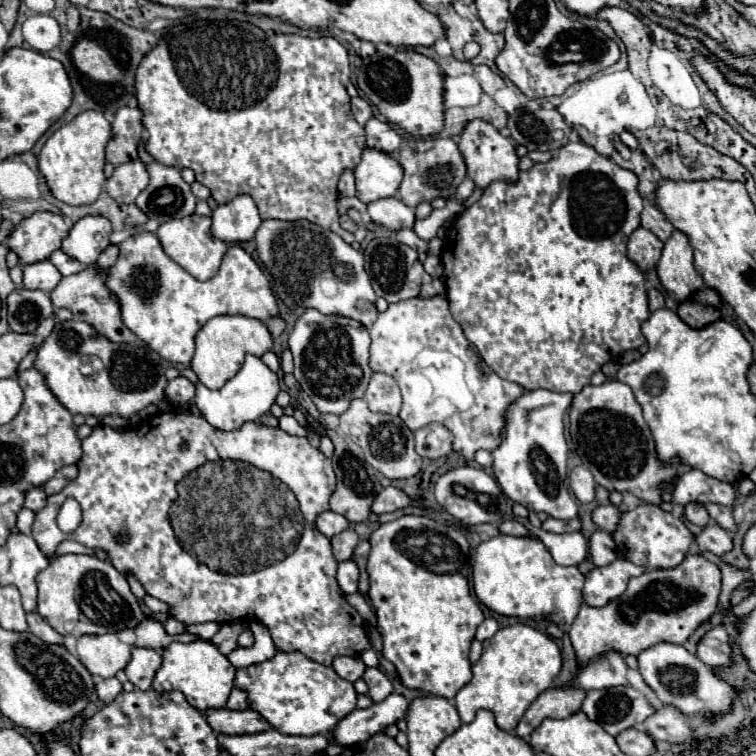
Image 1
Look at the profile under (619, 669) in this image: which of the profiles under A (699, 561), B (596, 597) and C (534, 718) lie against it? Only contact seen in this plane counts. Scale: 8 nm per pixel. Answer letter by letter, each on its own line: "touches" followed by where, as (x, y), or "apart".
A: touches (602, 654)
B: apart
C: touches (580, 687)

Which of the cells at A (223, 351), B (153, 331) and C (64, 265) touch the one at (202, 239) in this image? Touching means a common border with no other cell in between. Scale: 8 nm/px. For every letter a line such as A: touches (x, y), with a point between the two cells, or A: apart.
A: apart
B: touches (182, 266)
C: apart

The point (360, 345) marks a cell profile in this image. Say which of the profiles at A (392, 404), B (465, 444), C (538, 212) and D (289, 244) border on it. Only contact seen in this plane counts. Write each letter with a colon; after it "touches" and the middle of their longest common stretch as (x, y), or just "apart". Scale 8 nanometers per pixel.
A: touches (367, 384)
B: touches (368, 352)
C: apart
D: touches (337, 316)

